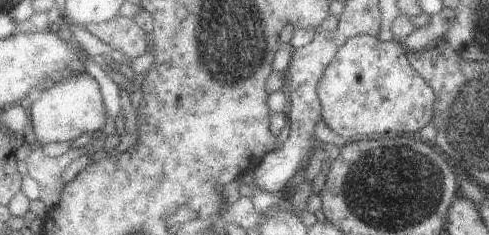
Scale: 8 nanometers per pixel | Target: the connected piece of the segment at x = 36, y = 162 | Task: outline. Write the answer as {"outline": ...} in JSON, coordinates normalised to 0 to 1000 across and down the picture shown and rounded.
{"outline":[[[59,609],[65,626],[59,664],[51,672],[57,745],[65,753],[82,800],[82,847],[90,855],[96,898],[115,881],[129,817],[127,745],[139,702],[147,702],[151,660],[131,647],[117,672],[90,651],[82,609]]]}

